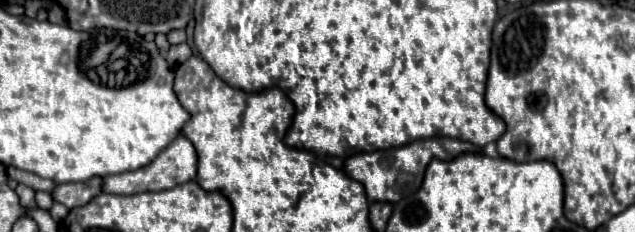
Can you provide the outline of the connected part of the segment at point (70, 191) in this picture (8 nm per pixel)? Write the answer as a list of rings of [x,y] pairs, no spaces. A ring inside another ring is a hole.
[[[91,178],[87,182],[69,182],[69,184],[57,184],[53,190],[53,200],[65,204],[69,210],[77,206],[85,206],[85,202],[91,202],[97,194],[101,194],[103,178]]]

